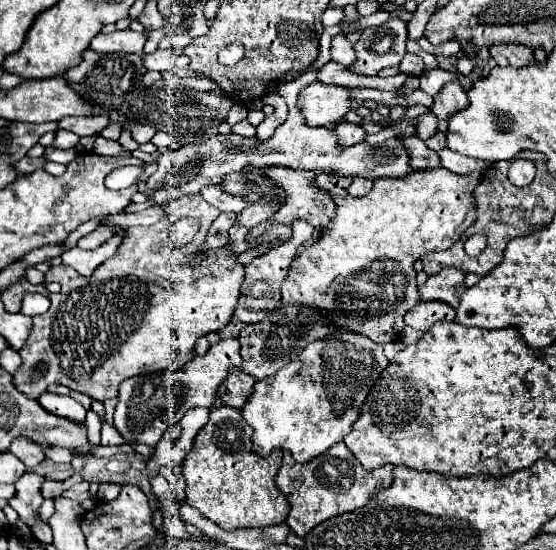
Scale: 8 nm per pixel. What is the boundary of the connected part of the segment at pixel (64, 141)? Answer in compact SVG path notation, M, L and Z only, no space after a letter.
M60 130L60 134L56 136L56 140L54 140L52 146L56 146L56 148L76 148L78 142L80 142L80 138L76 134Z

